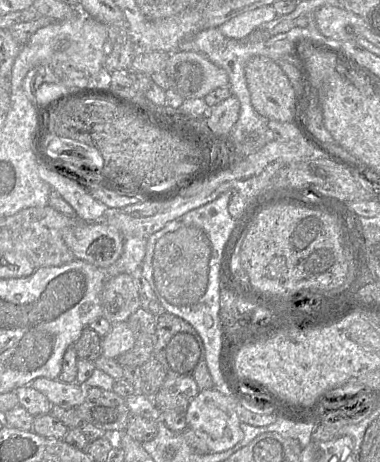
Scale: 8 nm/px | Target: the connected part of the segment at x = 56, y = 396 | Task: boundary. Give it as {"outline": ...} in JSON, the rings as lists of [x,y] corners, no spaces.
{"outline":[[[38,377],[30,386],[43,393],[53,405],[77,408],[85,398],[86,389],[78,382],[61,382],[59,379]]]}

